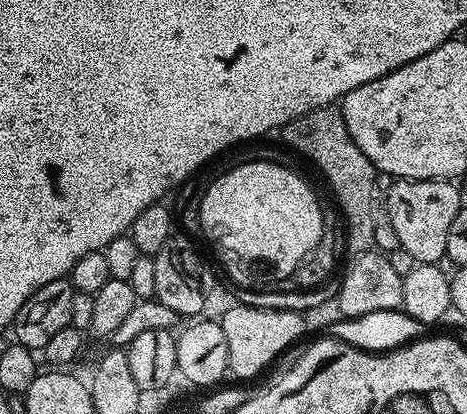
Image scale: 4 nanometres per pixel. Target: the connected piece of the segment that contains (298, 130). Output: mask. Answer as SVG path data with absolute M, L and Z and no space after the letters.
M338 106L318 107L281 128L281 136L299 155L311 159L311 163L323 174L325 182L331 186L339 207L343 210L343 219L347 222L348 256L364 255L375 247L373 232L379 221L375 216L375 166L357 149L357 141L349 137L345 129L345 117Z

